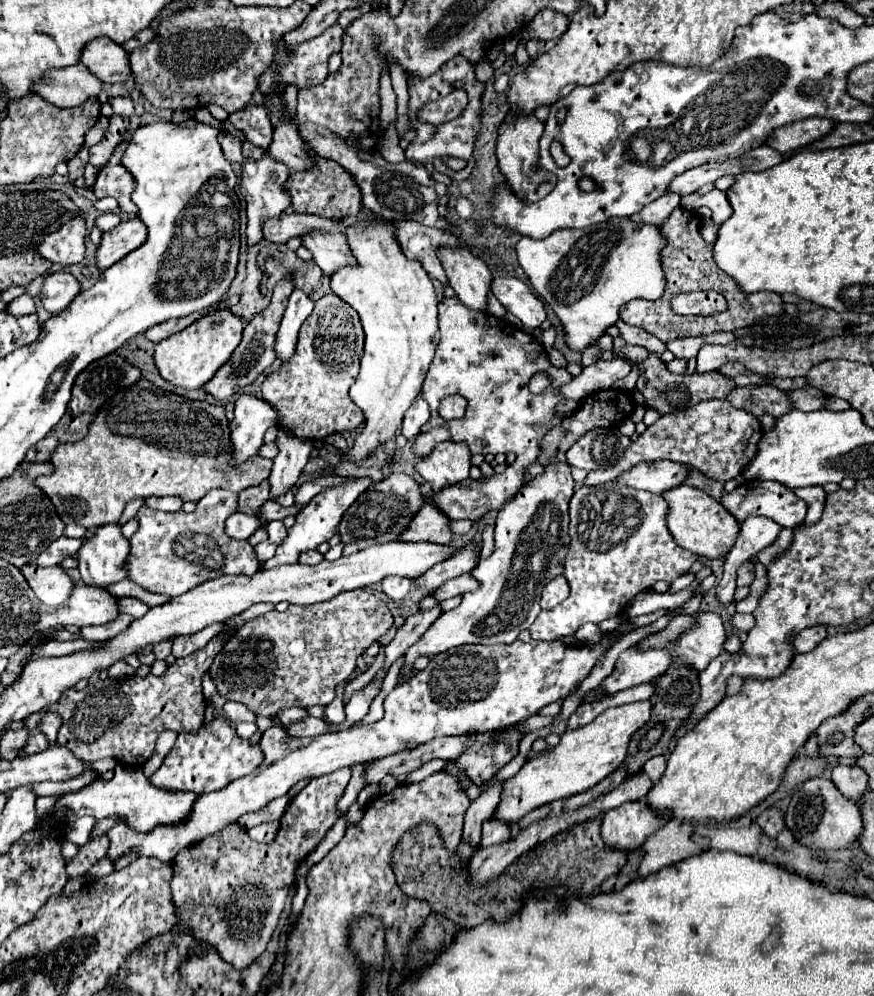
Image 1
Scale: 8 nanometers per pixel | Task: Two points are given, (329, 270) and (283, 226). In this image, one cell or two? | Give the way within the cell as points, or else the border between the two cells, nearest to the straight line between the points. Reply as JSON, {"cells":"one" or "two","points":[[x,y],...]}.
{"cells":"two","points":[[300,238],[302,235],[305,235],[307,232],[310,231],[329,231],[346,234]]}

